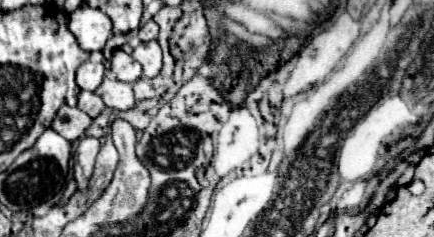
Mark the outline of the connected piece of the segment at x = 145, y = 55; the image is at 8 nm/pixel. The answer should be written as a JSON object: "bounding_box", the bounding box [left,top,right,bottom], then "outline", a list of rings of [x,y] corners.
{"bounding_box":[131,40,163,78],"outline":[[[157,40],[141,42],[139,46],[135,46],[131,56],[143,66],[143,76],[145,78],[153,78],[153,76],[159,74],[163,60],[161,60],[161,46],[159,46]]]}

